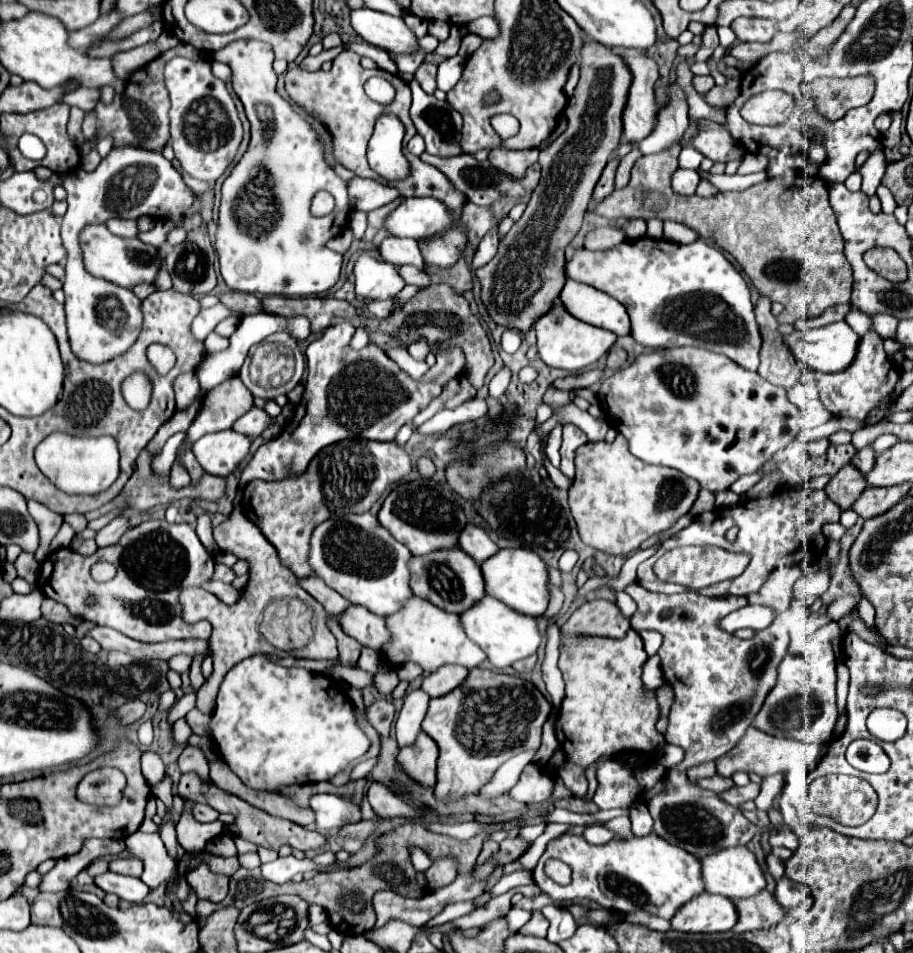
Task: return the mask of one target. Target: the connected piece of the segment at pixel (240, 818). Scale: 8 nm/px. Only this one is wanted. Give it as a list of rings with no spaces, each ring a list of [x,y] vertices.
[[[185,773],[181,775],[179,779],[179,785],[177,785],[177,791],[179,795],[185,799],[185,801],[195,801],[195,803],[207,803],[211,805],[213,809],[217,809],[219,813],[229,813],[235,817],[235,825],[239,829],[239,835],[255,845],[263,845],[263,847],[271,847],[271,849],[279,849],[281,845],[291,845],[299,851],[309,851],[309,849],[321,849],[325,843],[327,843],[327,837],[321,835],[319,831],[315,829],[307,829],[307,827],[301,827],[293,821],[287,821],[287,819],[279,819],[279,817],[273,817],[261,809],[255,809],[251,807],[249,803],[245,803],[243,799],[231,795],[231,793],[225,793],[221,789],[217,789],[215,785],[201,785],[197,773]]]

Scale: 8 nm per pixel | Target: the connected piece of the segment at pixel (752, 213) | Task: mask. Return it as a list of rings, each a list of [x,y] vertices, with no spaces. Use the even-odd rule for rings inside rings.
[[[657,153],[657,155],[645,155],[635,163],[635,169],[631,171],[631,181],[627,187],[613,191],[605,201],[595,205],[595,213],[607,219],[661,219],[661,221],[677,221],[683,223],[691,229],[695,229],[703,239],[715,241],[719,247],[729,251],[745,275],[753,281],[757,287],[759,295],[779,301],[785,309],[777,315],[779,323],[797,323],[801,319],[809,317],[819,317],[825,309],[839,305],[839,303],[849,303],[851,295],[851,265],[843,253],[843,237],[835,221],[835,213],[829,205],[829,185],[821,177],[807,177],[807,189],[805,187],[795,187],[795,185],[805,185],[805,177],[795,179],[791,187],[783,187],[781,177],[765,179],[745,191],[727,191],[727,193],[717,193],[709,199],[693,195],[693,197],[683,197],[673,193],[669,181],[671,175],[675,173],[677,167],[677,155],[679,153]]]

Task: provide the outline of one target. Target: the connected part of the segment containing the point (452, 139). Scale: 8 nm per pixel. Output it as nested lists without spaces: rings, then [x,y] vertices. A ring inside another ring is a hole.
[[[415,79],[409,83],[409,87],[413,91],[411,119],[417,127],[417,133],[425,139],[425,151],[437,157],[463,155],[463,115],[457,109],[451,109],[447,101],[439,101],[433,95],[425,93]]]

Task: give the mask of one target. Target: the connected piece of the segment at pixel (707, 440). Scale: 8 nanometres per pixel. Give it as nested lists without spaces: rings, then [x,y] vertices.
[[[679,347],[679,349],[659,349],[647,355],[639,355],[631,365],[615,371],[611,377],[603,379],[601,383],[601,391],[599,391],[599,403],[601,409],[605,411],[607,423],[609,427],[617,429],[621,435],[625,435],[625,439],[629,441],[629,451],[639,457],[645,463],[653,463],[653,465],[663,465],[663,467],[673,467],[693,479],[699,481],[699,485],[711,493],[719,493],[731,487],[733,481],[737,481],[739,477],[747,475],[747,473],[755,473],[761,469],[761,465],[765,461],[769,461],[777,451],[785,449],[789,443],[793,443],[799,437],[799,419],[801,419],[801,411],[795,403],[789,401],[787,397],[787,389],[769,383],[767,379],[763,379],[759,373],[751,373],[747,369],[743,369],[741,365],[735,365],[731,359],[719,355],[719,353],[711,353],[707,349],[695,349],[695,347]]]

